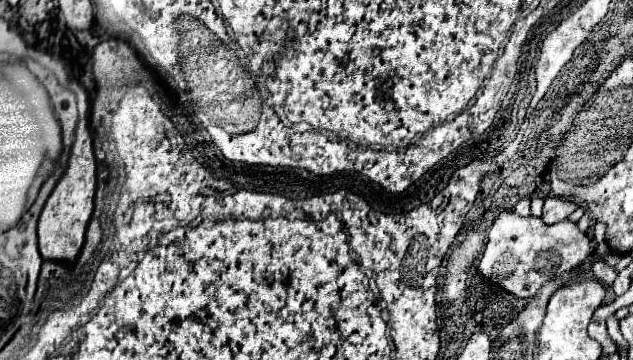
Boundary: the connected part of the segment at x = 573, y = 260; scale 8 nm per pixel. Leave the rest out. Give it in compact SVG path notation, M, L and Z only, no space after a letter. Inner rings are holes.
M507 209L497 215L489 231L489 241L483 249L477 271L485 283L497 285L517 299L529 299L547 279L569 273L573 267L581 265L587 259L589 249L589 237L569 219L545 225L541 219L519 217L515 211Z

